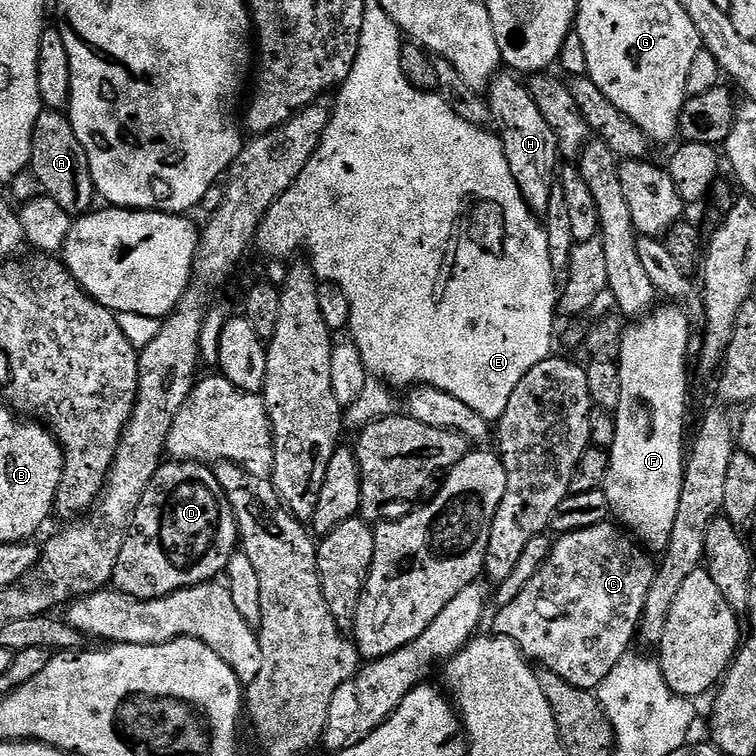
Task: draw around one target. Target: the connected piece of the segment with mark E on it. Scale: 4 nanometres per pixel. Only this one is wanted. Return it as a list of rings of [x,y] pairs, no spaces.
[[[379,2],[365,3],[360,49],[350,74],[335,93],[337,108],[328,117],[322,142],[290,190],[279,196],[270,210],[264,213],[254,244],[268,256],[292,256],[299,248],[308,248],[306,260],[311,264],[317,281],[342,286],[346,298],[350,298],[347,331],[352,332],[351,343],[362,354],[362,362],[373,377],[381,376],[392,384],[427,386],[454,394],[458,402],[466,402],[466,406],[470,406],[470,410],[477,412],[483,420],[496,422],[506,410],[506,402],[510,402],[510,394],[514,394],[518,382],[522,382],[538,362],[553,355],[552,323],[558,320],[558,276],[552,271],[545,227],[522,198],[518,182],[514,182],[514,174],[510,174],[510,162],[506,162],[499,135],[487,127],[466,122],[466,118],[458,118],[443,96],[436,92],[420,92],[410,86],[402,74],[401,47],[402,33],[394,18],[382,10]]]

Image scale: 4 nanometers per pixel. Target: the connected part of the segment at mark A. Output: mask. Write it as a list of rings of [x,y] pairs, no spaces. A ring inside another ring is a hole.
[[[44,110],[34,124],[30,173],[39,191],[58,202],[71,217],[79,218],[93,211],[92,203],[97,203],[98,193],[90,174],[90,162],[82,142],[78,142],[78,134],[74,134],[72,121],[63,111]]]

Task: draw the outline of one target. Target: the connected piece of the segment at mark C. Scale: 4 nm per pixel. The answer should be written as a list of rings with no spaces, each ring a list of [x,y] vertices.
[[[612,522],[557,535],[550,554],[538,570],[538,574],[534,574],[534,578],[530,578],[530,582],[526,582],[526,586],[522,586],[522,594],[518,594],[518,598],[514,598],[514,602],[510,602],[505,608],[501,608],[495,613],[497,616],[492,620],[491,631],[495,635],[506,637],[507,640],[513,640],[529,661],[535,662],[540,668],[549,668],[551,672],[558,674],[558,678],[562,678],[570,686],[595,690],[600,687],[600,683],[604,681],[606,674],[610,674],[610,670],[614,670],[614,666],[618,666],[621,658],[629,655],[631,648],[628,647],[631,646],[632,639],[634,641],[637,639],[640,618],[644,615],[644,607],[646,606],[646,598],[650,594],[650,586],[656,577],[657,565],[654,560],[652,564],[651,558],[653,559],[647,551],[642,550],[641,545],[623,527]]]

